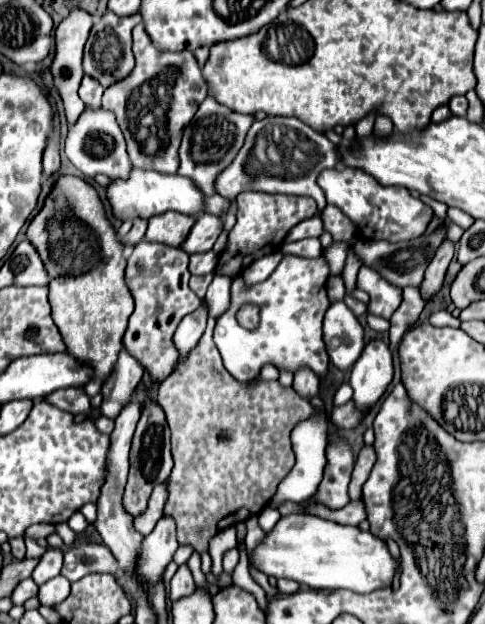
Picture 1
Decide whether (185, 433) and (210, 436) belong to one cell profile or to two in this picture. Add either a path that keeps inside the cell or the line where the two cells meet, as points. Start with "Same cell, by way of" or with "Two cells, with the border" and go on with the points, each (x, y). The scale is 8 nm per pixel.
Same cell, by way of (197, 427)

